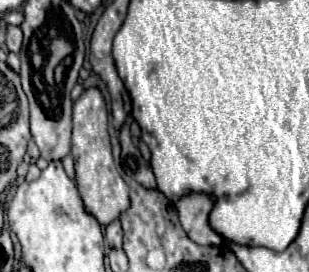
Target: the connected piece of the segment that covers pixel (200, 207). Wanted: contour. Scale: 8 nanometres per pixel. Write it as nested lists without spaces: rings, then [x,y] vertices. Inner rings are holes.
[[[185,194],[175,202],[179,222],[185,228],[187,236],[201,246],[219,246],[223,238],[211,230],[207,216],[213,208],[213,200],[209,194]]]

